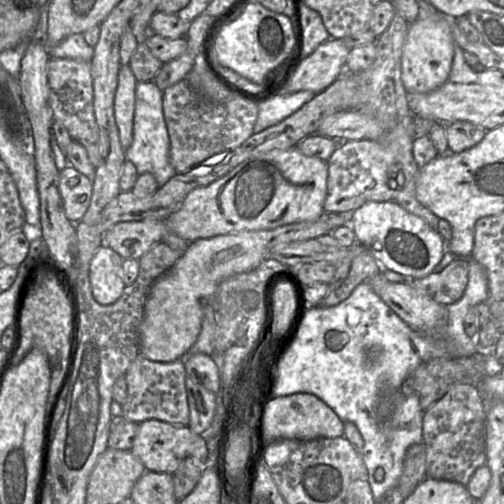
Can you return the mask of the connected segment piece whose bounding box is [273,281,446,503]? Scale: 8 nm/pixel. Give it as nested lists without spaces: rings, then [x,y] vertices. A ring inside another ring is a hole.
[[[363,281],[354,288],[345,300],[335,306],[327,308],[320,306],[308,307],[296,339],[276,367],[276,382],[273,394],[274,398],[289,396],[295,393],[313,394],[329,406],[342,422],[352,422],[355,424],[363,439],[361,456],[367,470],[367,481],[370,485],[373,498],[377,503],[397,485],[403,471],[403,459],[406,450],[413,444],[423,442],[422,419],[424,410],[420,406],[418,396],[415,394],[405,396],[401,392],[401,386],[408,376],[422,363],[445,355],[444,344],[437,336],[413,330],[374,292],[368,281]]]

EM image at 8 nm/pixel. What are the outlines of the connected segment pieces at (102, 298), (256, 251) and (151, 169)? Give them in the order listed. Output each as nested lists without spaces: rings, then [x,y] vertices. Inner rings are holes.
[[[106,244],[95,252],[89,268],[89,278],[94,299],[101,305],[115,303],[122,295],[124,259]]]
[[[324,212],[316,221],[291,223],[265,230],[243,230],[190,242],[180,259],[158,277],[150,288],[140,325],[139,353],[154,362],[170,363],[180,359],[198,338],[203,320],[203,302],[216,292],[224,279],[254,270],[280,244],[331,234],[335,228],[348,223],[348,216]]]
[[[154,81],[137,82],[133,141],[126,150],[126,158],[136,166],[139,175],[151,173],[160,188],[177,174],[169,162],[169,149],[170,140],[163,112],[163,91]]]

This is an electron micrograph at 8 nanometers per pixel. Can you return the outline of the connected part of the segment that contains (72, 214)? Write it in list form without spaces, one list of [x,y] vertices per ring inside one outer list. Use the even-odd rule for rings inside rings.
[[[69,165],[59,173],[59,191],[67,218],[78,223],[90,205],[93,182]]]

